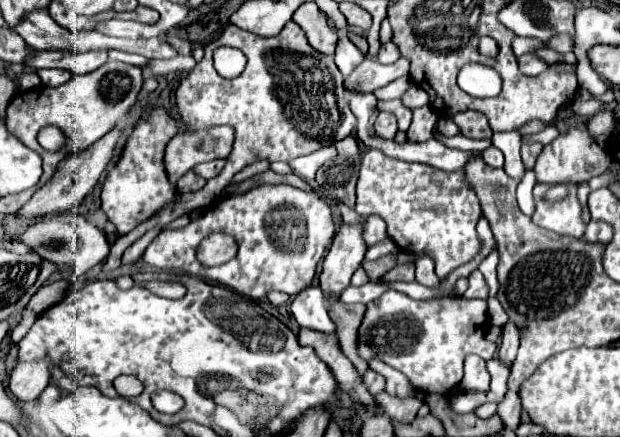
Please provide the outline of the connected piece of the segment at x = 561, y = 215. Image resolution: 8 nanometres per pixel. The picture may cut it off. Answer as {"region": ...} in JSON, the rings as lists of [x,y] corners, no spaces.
{"region":[[[535,184],[533,198],[535,198],[535,212],[531,216],[533,224],[551,230],[561,236],[571,236],[571,238],[583,238],[587,224],[583,222],[583,210],[577,200],[577,184],[565,184],[569,194],[563,200],[547,200],[545,194],[553,184]]]}

